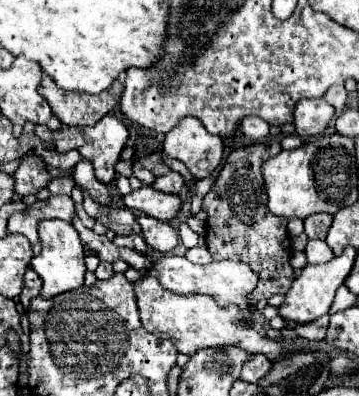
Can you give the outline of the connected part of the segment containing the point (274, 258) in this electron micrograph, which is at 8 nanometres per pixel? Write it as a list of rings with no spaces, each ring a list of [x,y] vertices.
[[[273,139],[267,143],[253,143],[249,147],[235,149],[229,153],[217,181],[203,201],[203,211],[209,213],[205,241],[213,259],[243,261],[259,275],[257,289],[249,297],[251,305],[257,305],[275,293],[285,295],[295,279],[295,271],[289,265],[291,239],[287,233],[287,219],[277,217],[267,209],[267,193],[261,175],[261,165],[279,151],[281,145]]]

